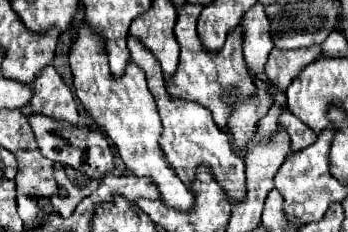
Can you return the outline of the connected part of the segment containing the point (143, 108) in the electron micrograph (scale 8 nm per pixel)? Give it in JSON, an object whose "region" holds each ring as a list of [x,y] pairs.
{"region":[[[87,25],[79,29],[79,37],[71,47],[69,61],[71,61],[73,85],[79,101],[83,103],[85,111],[95,119],[95,123],[109,135],[127,171],[135,177],[149,177],[157,185],[161,193],[161,201],[167,207],[173,207],[179,211],[191,211],[195,207],[195,197],[179,181],[179,177],[175,177],[159,145],[163,125],[157,115],[155,99],[147,89],[145,73],[129,61],[123,79],[115,81],[115,77],[111,77],[111,71],[107,69],[107,55],[103,53],[103,49],[99,49],[99,41],[95,41],[95,33],[91,33]]]}

